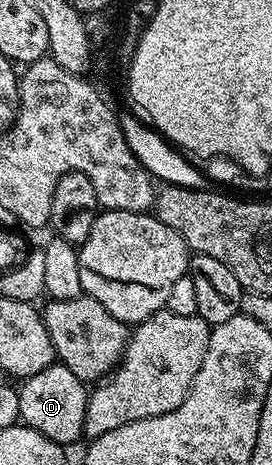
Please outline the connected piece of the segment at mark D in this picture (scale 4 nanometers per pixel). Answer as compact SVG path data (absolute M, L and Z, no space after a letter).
M60 363L48 365L43 371L39 371L39 375L24 378L17 394L21 421L29 428L39 431L39 435L47 435L47 439L62 447L69 447L72 441L82 440L89 393L86 382L71 375L68 367Z

